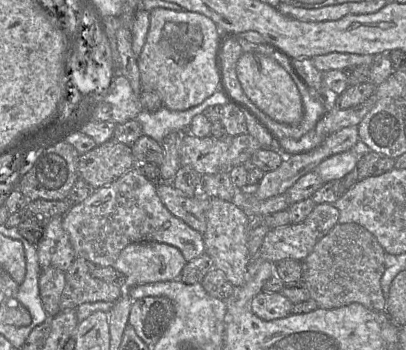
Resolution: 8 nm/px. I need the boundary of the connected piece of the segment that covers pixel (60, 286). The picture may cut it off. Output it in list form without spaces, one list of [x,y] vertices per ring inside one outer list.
[[[42,268],[39,276],[39,292],[47,315],[54,317],[60,312],[60,298],[65,287],[65,272],[56,268]]]

